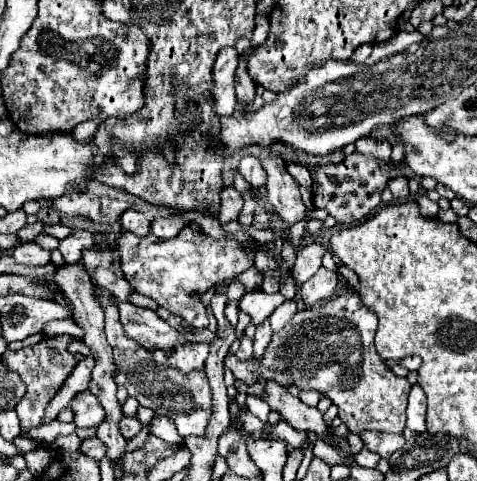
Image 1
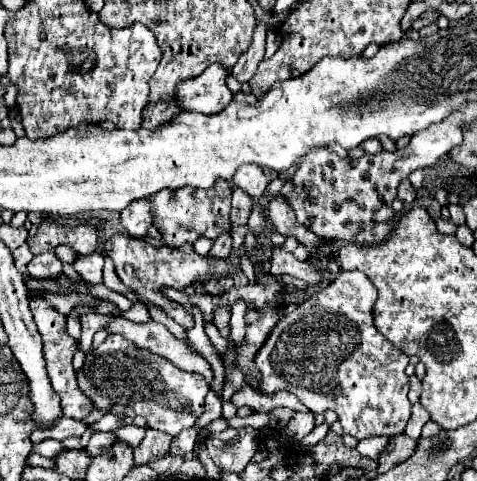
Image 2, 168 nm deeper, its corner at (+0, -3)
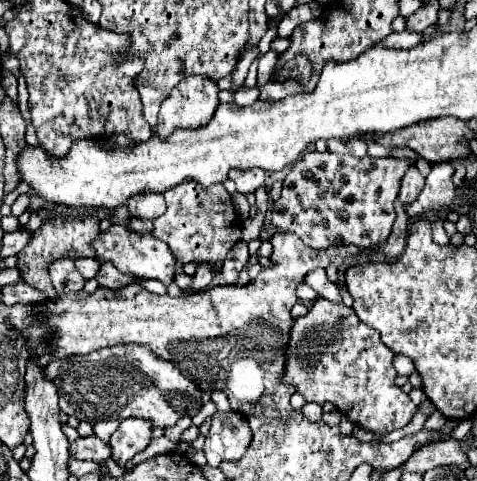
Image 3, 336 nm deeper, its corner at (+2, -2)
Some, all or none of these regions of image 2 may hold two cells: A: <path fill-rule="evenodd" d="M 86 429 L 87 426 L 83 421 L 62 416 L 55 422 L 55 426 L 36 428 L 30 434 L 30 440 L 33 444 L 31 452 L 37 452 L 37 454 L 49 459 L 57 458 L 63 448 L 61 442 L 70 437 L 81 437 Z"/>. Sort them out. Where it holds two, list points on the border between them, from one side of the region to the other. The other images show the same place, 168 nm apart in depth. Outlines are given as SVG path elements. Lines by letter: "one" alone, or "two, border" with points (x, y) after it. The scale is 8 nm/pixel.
A: two, border (60, 443), (54, 438), (46, 438), (33, 445)

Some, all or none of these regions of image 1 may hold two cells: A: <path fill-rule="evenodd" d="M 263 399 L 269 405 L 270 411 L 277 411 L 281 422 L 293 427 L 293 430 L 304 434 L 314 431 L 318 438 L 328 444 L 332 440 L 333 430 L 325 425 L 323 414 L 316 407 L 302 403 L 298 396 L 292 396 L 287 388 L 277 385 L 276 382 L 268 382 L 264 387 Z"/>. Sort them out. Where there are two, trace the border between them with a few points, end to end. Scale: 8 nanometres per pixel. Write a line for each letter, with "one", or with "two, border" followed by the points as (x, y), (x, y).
A: one

